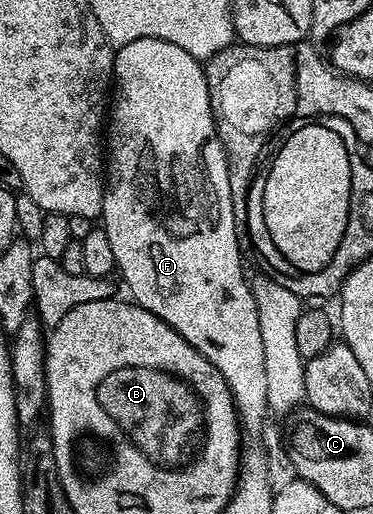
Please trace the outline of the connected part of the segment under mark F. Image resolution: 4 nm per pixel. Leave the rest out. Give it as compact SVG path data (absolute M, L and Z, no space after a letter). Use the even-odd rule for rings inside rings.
M140 38L131 40L131 44L122 46L116 51L113 59L113 81L115 97L112 99L111 113L107 118L107 177L99 222L107 232L107 240L111 240L111 248L115 251L116 273L121 274L126 288L129 289L128 297L132 301L147 312L159 316L159 320L163 320L175 332L179 332L179 336L183 336L183 340L187 340L191 348L195 348L203 356L207 356L207 360L211 360L211 364L221 373L223 380L227 380L227 388L233 397L244 433L257 434L265 422L265 417L270 417L271 414L267 404L267 363L263 361L263 335L259 333L259 312L255 312L253 287L247 274L245 278L244 272L241 271L241 242L237 239L239 225L231 208L231 184L227 180L225 149L221 147L221 141L217 138L217 125L211 112L205 67L191 56L191 52L183 52L179 44L171 44L158 38Z

